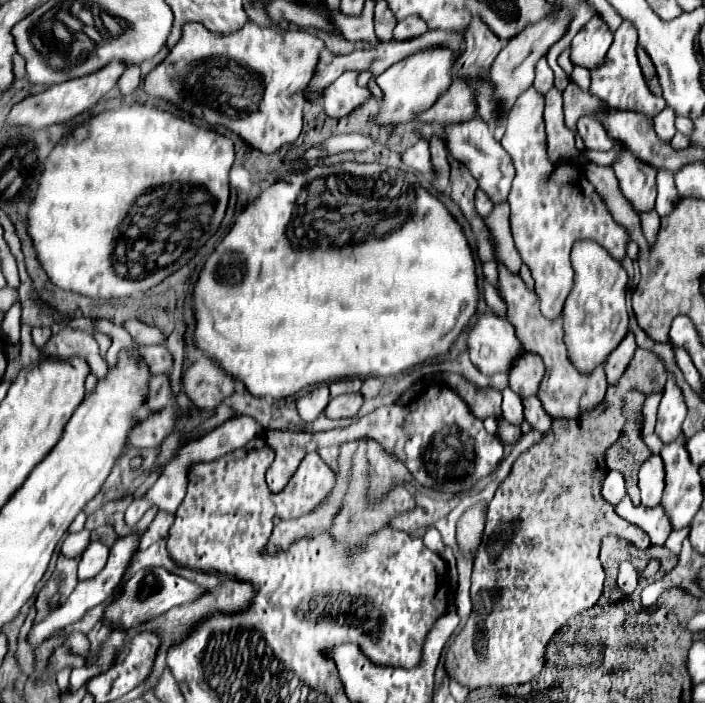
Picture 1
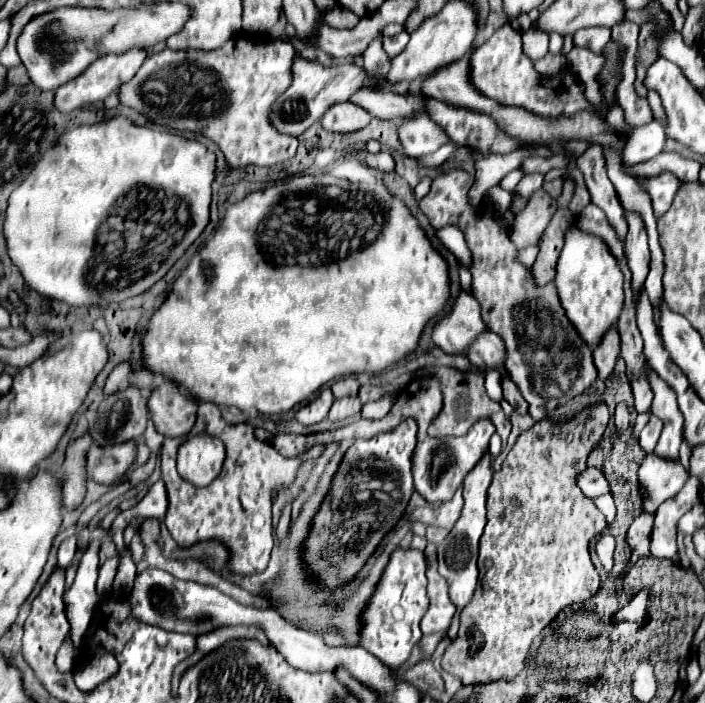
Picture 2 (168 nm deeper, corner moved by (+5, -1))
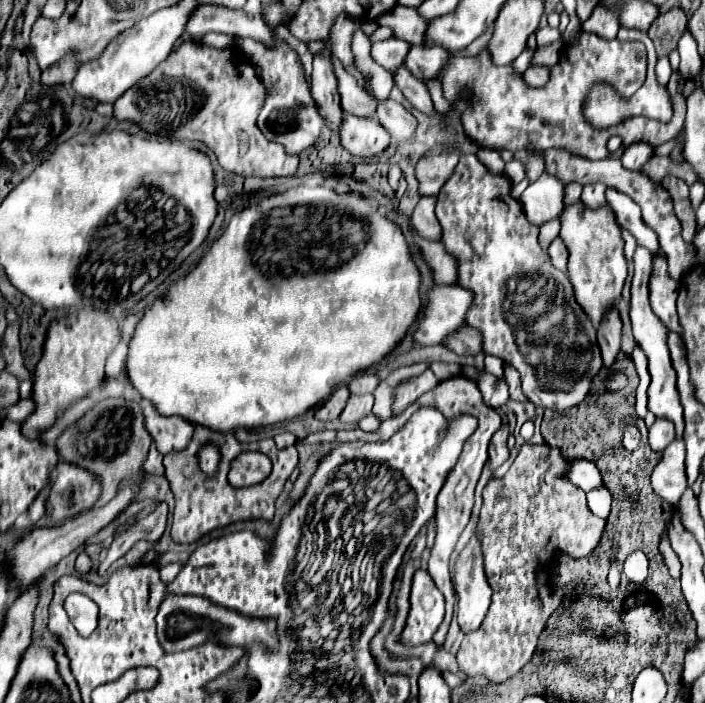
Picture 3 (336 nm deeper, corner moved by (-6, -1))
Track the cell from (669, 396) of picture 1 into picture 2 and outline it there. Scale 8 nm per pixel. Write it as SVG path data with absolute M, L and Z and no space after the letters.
M650 416L650 422L642 428L640 432L640 446L644 452L654 452L656 448L656 442L660 438L660 432L662 432L662 424L660 424L660 418L656 416Z

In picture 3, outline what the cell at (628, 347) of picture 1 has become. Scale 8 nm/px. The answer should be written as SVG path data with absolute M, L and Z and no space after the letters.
M611 308L597 330L597 342L603 354L605 368L611 368L617 360L617 354L621 352L621 330L623 330L623 322L619 318L619 312L617 308Z

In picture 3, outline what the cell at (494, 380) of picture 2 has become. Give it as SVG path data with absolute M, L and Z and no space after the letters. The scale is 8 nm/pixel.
M487 354L485 356L485 370L497 378L503 378L503 360L497 358L497 356L491 356Z

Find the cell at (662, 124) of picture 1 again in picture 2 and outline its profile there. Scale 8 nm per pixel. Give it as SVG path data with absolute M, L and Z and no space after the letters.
M656 120L646 126L632 128L626 136L626 144L622 150L624 166L634 166L658 156L664 148L664 126Z

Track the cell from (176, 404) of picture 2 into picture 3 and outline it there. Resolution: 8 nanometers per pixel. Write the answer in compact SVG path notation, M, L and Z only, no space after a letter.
M143 400L141 408L145 414L145 426L161 454L183 450L191 442L195 424L183 420L181 416L159 416L149 400Z

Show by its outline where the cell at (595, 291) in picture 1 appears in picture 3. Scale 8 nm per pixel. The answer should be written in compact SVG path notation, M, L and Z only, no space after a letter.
M575 202L561 214L559 236L569 248L567 274L575 288L575 300L579 300L579 306L587 312L595 328L599 328L603 316L607 314L607 308L613 308L621 298L621 290L627 280L627 260L623 256L623 238L619 224L615 222L615 214L609 206L589 210L585 204Z

